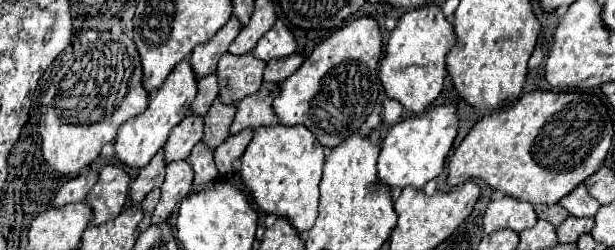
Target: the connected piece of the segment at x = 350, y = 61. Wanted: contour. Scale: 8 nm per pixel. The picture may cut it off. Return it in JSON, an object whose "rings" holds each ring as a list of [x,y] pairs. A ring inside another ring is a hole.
{"rings":[[[371,16],[351,20],[317,44],[303,66],[281,84],[279,96],[273,100],[273,110],[281,124],[307,126],[325,148],[333,148],[345,140],[367,120],[381,94],[381,44],[379,24]]]}

